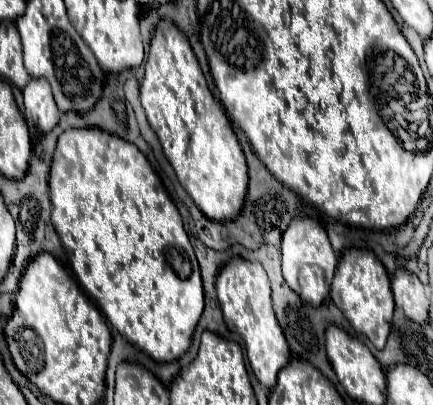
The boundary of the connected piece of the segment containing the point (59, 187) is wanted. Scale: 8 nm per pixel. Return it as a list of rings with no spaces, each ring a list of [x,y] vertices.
[[[87,127],[87,129],[65,129],[59,135],[55,153],[53,153],[53,163],[51,163],[51,177],[49,177],[49,187],[51,187],[51,221],[55,225],[55,231],[59,233],[71,271],[77,277],[79,285],[87,291],[87,295],[95,301],[95,305],[99,305],[101,313],[105,315],[105,319],[135,347],[139,347],[141,351],[145,351],[151,359],[159,361],[159,363],[169,363],[179,359],[191,345],[191,337],[195,331],[195,325],[199,323],[199,317],[203,313],[203,285],[201,285],[201,275],[199,275],[199,265],[193,253],[193,247],[189,243],[187,231],[183,229],[181,223],[181,215],[175,207],[175,203],[171,201],[171,197],[167,195],[165,187],[161,185],[159,177],[155,175],[153,167],[149,165],[149,161],[145,159],[145,155],[131,145],[129,141],[123,141],[121,137],[115,137],[107,131],[95,129],[95,127]]]

